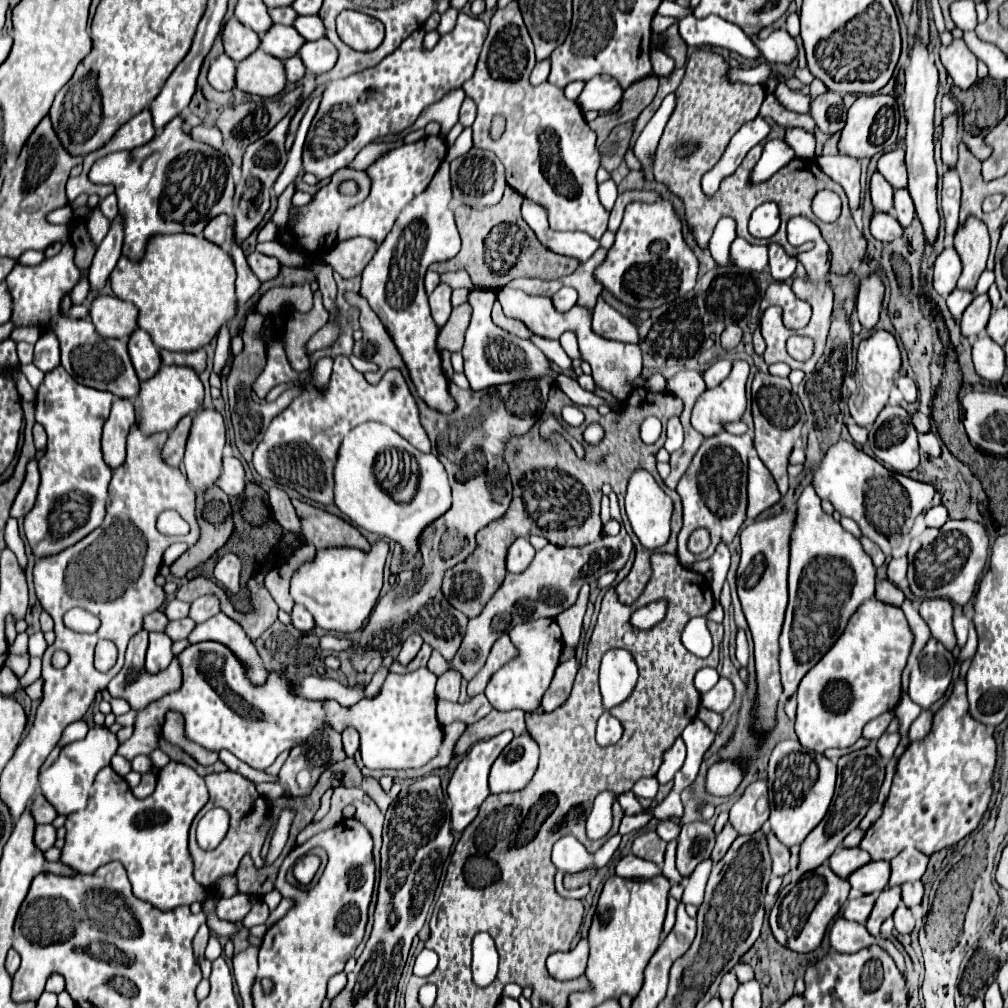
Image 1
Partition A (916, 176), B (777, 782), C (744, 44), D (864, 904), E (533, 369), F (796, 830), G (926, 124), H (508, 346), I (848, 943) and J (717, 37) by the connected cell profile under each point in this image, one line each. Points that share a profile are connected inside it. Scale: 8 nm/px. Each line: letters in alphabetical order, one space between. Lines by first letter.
A G
B F
C J
D
E H
I

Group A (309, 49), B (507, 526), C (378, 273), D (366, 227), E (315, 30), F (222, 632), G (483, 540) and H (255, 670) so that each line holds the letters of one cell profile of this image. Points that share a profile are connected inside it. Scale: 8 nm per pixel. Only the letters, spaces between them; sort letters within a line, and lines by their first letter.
A
B G
C
D
E
F H

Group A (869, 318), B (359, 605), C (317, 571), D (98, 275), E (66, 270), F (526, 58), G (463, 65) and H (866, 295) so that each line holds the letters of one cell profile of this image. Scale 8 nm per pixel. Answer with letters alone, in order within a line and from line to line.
A H
B C
D
E
F
G

